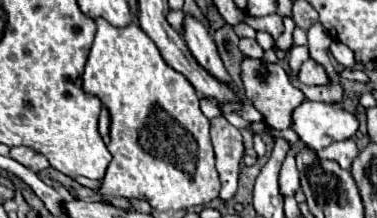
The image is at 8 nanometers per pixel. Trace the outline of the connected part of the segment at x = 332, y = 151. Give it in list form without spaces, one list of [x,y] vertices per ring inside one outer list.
[[[341,140],[341,142],[333,142],[329,144],[327,148],[319,150],[317,152],[321,158],[329,158],[329,160],[335,160],[341,168],[349,170],[349,164],[353,162],[353,158],[359,154],[357,146],[353,140]]]

